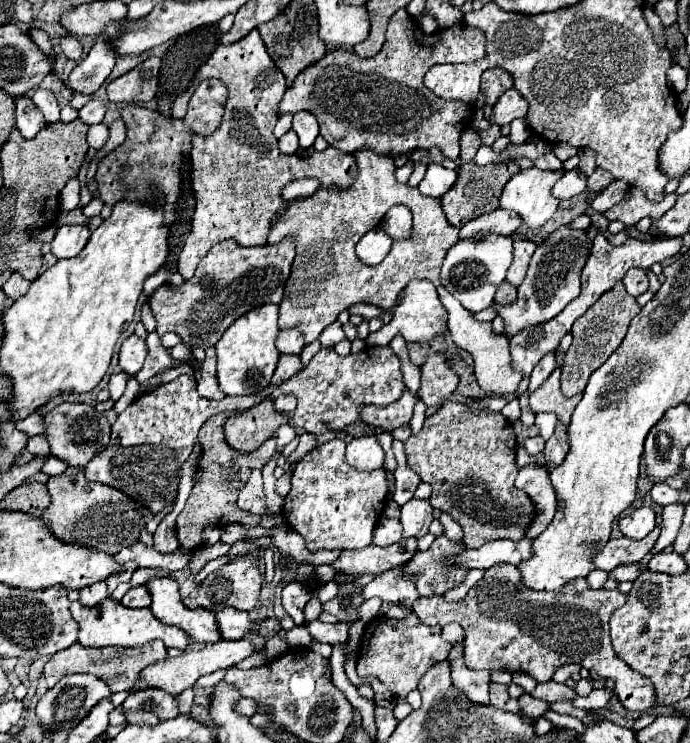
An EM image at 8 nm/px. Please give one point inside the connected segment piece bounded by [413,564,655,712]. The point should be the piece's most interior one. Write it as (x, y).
(509, 627)

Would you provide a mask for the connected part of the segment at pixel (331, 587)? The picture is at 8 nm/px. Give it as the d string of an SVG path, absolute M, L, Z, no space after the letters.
M330 581L322 587L319 587L313 591L313 595L317 597L322 604L333 599L340 588L340 584L335 581Z

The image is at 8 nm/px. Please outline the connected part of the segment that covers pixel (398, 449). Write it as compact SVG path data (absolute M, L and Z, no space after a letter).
M395 440L393 442L393 452L395 452L395 460L397 460L397 468L393 470L395 476L395 492L393 492L393 500L403 506L407 500L413 498L421 478L415 470L411 470L411 466L407 464L407 456L403 450L403 442Z

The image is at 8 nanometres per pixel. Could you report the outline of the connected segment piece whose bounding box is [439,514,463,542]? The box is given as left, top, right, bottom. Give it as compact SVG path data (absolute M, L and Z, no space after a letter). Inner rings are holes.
M441 514L441 524L443 524L443 528L445 528L445 536L449 538L449 540L453 540L453 542L457 542L457 540L461 540L463 538L463 532L461 532L461 526L449 516L449 514Z

